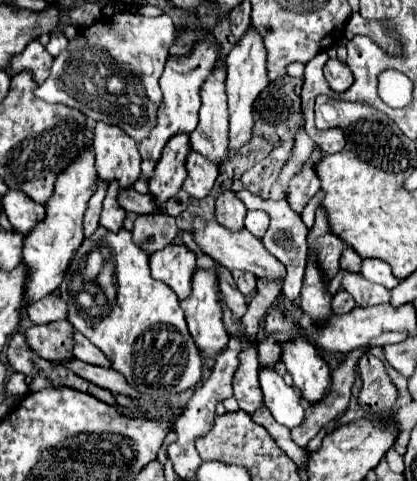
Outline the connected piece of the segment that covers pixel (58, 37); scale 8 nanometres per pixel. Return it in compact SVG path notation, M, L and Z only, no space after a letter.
M57 30L57 32L51 32L51 40L45 48L47 48L47 52L51 52L51 56L57 56L59 52L63 52L67 48L67 44L69 44L69 40L63 36L61 30Z

